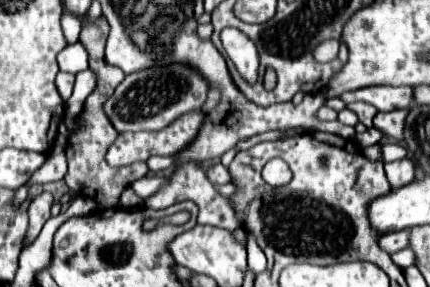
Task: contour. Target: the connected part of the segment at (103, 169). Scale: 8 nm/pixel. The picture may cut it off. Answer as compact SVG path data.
M100 18L94 26L82 26L82 34L80 34L80 42L86 46L88 54L90 54L90 68L98 74L98 84L94 88L94 92L86 98L84 104L84 112L80 116L78 128L74 130L74 134L68 138L68 146L66 146L66 158L68 158L68 174L64 178L66 186L76 192L78 196L90 198L98 204L98 208L116 208L118 206L118 198L122 194L122 190L126 186L130 186L132 182L136 182L138 178L144 178L148 174L148 164L146 162L134 162L132 166L122 166L122 168L114 168L106 162L106 150L114 144L114 138L118 136L118 132L114 130L112 122L106 118L106 114L102 112L102 104L106 102L106 98L110 98L110 94L114 94L116 86L124 80L124 72L118 68L110 68L104 62L104 46L106 46L106 38L108 38L110 26L106 22L106 18Z

